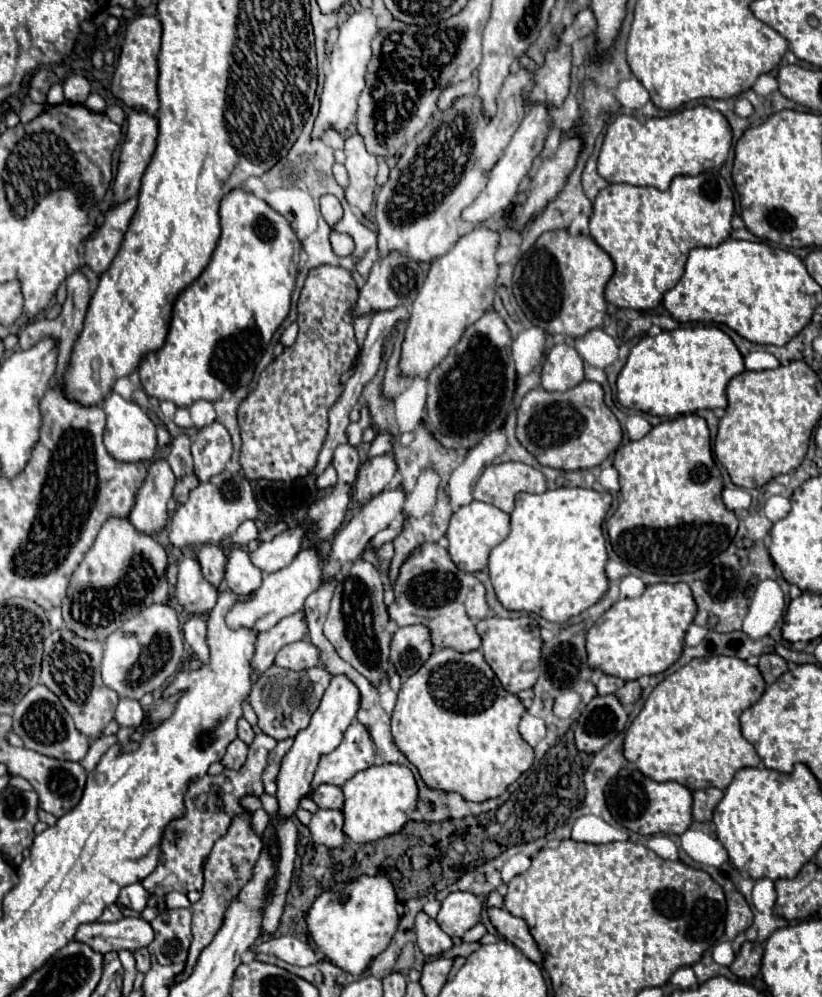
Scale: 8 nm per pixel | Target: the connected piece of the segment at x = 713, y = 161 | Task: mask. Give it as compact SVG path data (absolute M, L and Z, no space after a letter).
M696 106L696 108L684 108L676 114L664 116L664 118L650 118L646 124L640 124L634 116L618 116L606 130L604 144L598 156L598 174L608 180L610 184L632 184L632 186L652 186L658 190L666 190L672 182L672 178L680 174L696 176L710 170L720 170L724 160L728 158L732 146L732 132L724 116L716 110L710 110L708 106Z

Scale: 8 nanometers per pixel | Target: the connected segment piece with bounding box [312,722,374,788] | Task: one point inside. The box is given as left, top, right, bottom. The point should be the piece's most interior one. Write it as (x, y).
(354, 754)

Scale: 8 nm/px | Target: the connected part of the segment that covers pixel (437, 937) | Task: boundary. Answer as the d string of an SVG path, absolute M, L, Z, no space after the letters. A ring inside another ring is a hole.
M420 912L416 916L416 934L418 934L418 946L424 956L442 954L452 946L450 936L444 934L442 928L436 924L436 920L430 918L426 912Z

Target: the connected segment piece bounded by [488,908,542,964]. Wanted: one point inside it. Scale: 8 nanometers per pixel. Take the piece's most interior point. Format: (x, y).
(514, 929)

